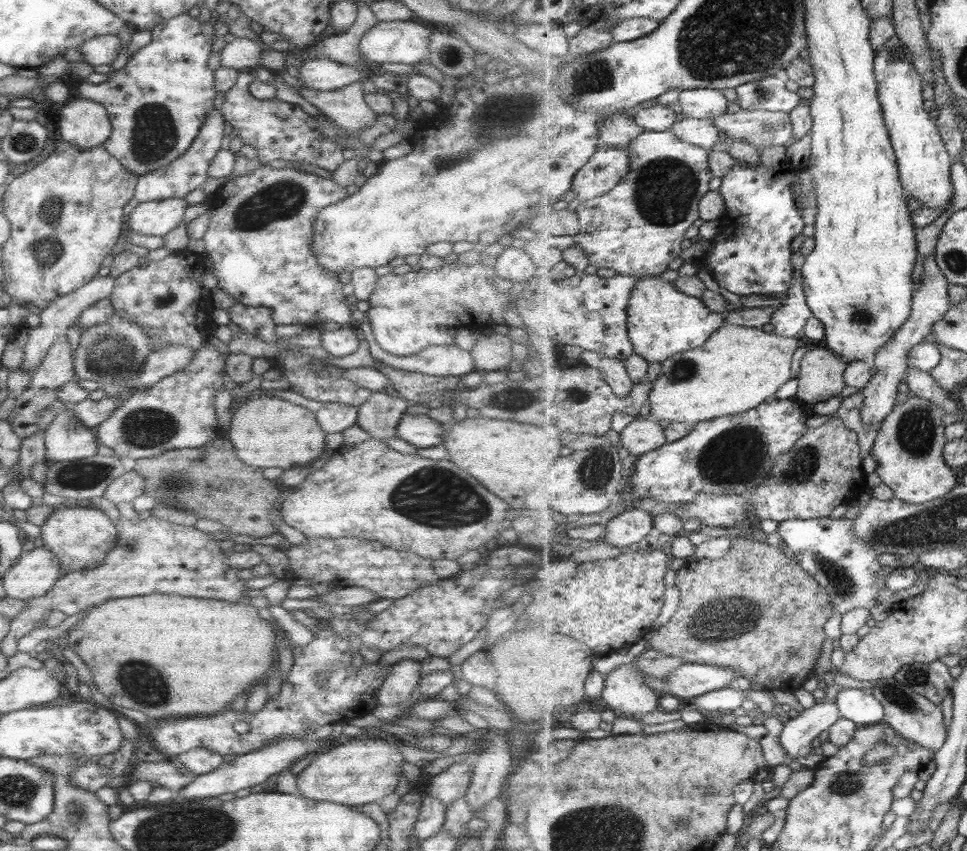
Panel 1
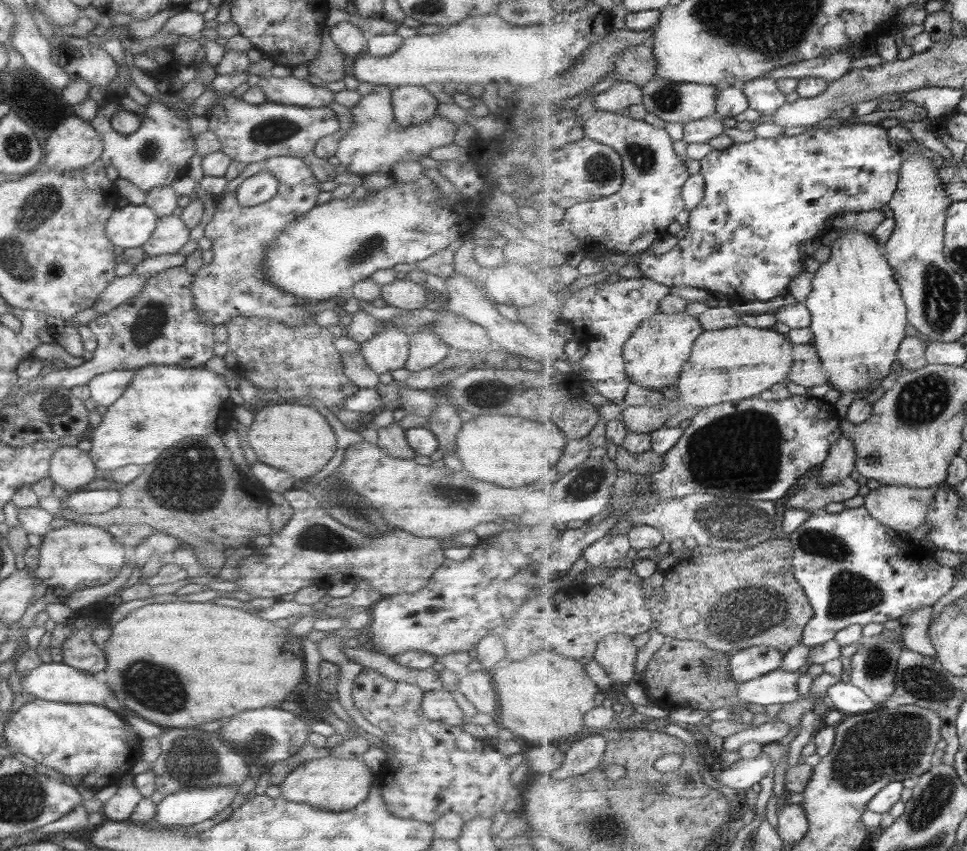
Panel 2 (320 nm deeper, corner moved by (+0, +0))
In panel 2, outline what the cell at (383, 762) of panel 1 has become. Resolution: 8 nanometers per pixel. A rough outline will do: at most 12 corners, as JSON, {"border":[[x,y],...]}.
{"border":[[327,755],[299,765],[283,800],[345,812],[366,799],[371,770]]}

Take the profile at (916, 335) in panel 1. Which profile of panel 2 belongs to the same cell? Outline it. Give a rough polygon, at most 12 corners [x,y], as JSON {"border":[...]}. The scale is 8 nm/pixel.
{"border":[[844,434],[820,468],[822,484],[837,484],[856,469],[853,441]]}

